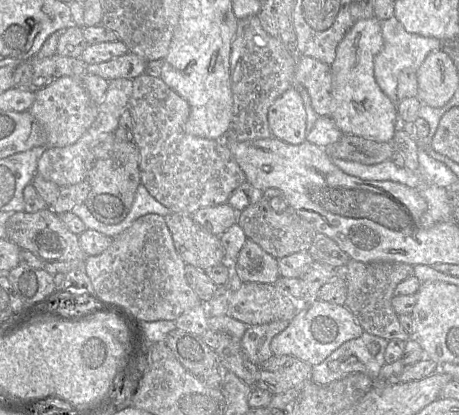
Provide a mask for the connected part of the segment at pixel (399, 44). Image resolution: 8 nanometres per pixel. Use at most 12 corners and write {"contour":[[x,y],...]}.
{"contour":[[381,21],[374,77],[397,105],[399,73],[417,71],[442,41]]}

